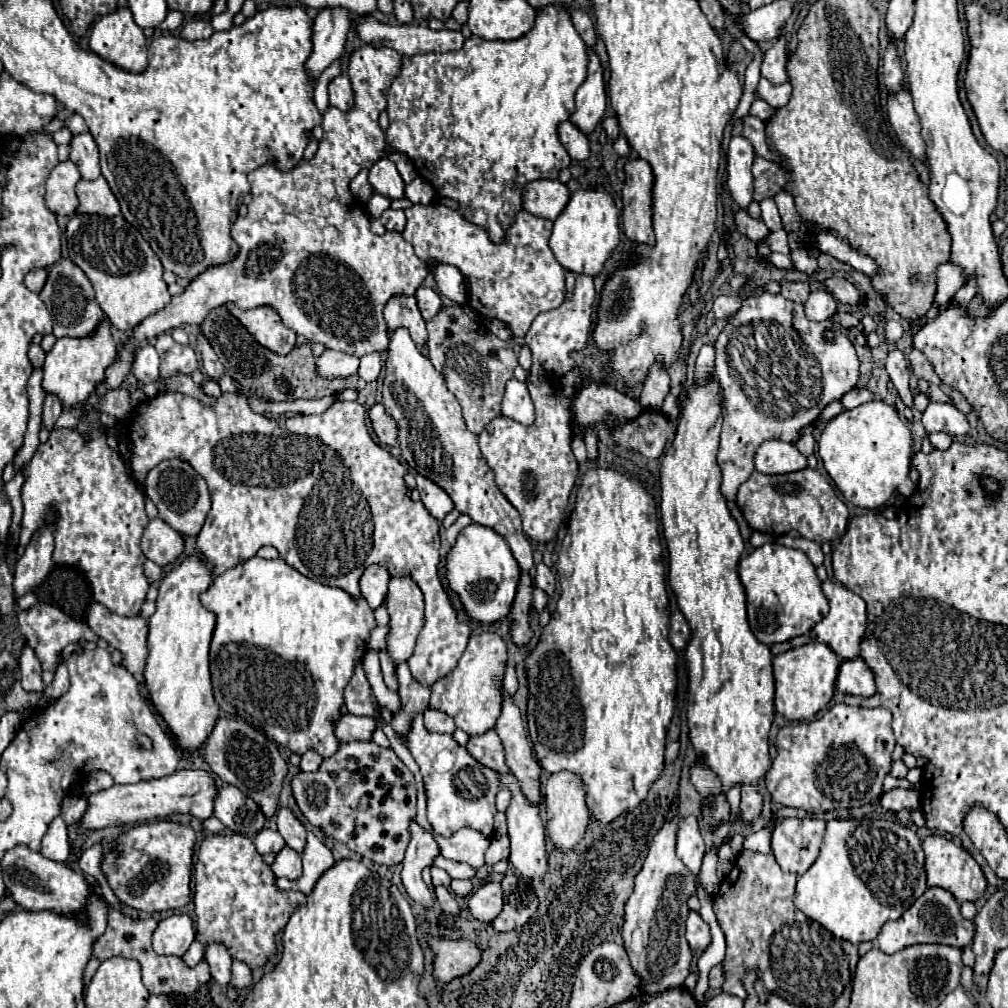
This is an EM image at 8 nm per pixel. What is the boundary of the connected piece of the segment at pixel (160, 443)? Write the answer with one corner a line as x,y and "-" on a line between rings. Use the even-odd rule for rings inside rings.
160,389
156,397
142,401
134,409
128,436
132,443
130,471
136,483
142,485
150,469
160,461
174,457
190,463
204,477
212,497
212,509
202,533
196,537
196,547
212,565
212,575
224,573
254,557
264,545
276,547
280,557
302,575
322,585
338,587
354,599
360,597
358,577
370,565
386,567
392,577
408,575
420,587
426,601
426,623
418,635
414,655
408,659
412,675
422,683
432,685
438,677
452,673
472,631
468,623
458,621
438,579
438,521
422,503
414,503
406,497
408,489
404,477
414,469
374,443
366,427
366,411
360,403
332,403
320,415
268,419
266,415
254,413
242,395
222,393
214,407
206,407
184,393
-
320,481
324,481
324,487
318,485

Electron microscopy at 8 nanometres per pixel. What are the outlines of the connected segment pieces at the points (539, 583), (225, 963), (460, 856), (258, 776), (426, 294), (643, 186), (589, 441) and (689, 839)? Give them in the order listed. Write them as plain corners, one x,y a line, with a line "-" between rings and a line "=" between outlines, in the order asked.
544,563
536,565
536,577
534,577
534,583
536,583
536,587
544,589
548,595
552,595
552,593
554,593
556,579
554,579
552,571
550,571
550,569
548,569
=
208,945
206,947
206,961
212,971
212,979
220,985
230,985
232,979
232,957
226,953
224,945
=
462,827
450,839
438,837
438,835
434,835
434,837
442,849
442,857
454,859
454,861
466,861
474,869
484,865
484,853
492,841
490,835
484,835
470,827
=
222,717
216,721
212,735
204,745
204,759
224,783
238,787
242,793
252,797
266,817
272,817
278,807
278,795
282,789
282,779
288,773
286,761
278,751
276,741
266,737
262,731
246,725
242,719
=
420,287
418,291
416,291
416,297
418,297
418,307
420,307
420,313
422,313
422,317
424,317
424,321
430,321
438,311
442,311
442,307
444,307
444,301
442,301
442,297
434,291
434,289
430,289
430,287
=
630,159
624,165
626,183
622,187
623,231
634,243
654,245
652,231
652,185
654,175
644,159
=
587,427
584,436
584,441
586,445
587,455
590,460
595,460
598,456
597,440
598,437
594,429
592,427
=
694,815
684,817
682,823
680,823
680,827
678,827
678,843
676,843
678,857
684,861
684,865
692,873
698,875
704,851
706,851
706,845
704,845
704,839
700,835
698,819

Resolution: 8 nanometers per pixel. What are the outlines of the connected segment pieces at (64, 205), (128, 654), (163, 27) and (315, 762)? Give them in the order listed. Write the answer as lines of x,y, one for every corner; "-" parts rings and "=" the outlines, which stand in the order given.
62,161
58,163
46,181
46,207
56,213
56,215
72,215
76,213
78,207
78,197
76,197
76,183
80,181
80,171
76,163
=
92,603
86,615
86,623
110,647
122,651
122,663
134,673
134,677
138,677
138,683
142,685
142,665
146,663
148,653
148,621
144,617
112,615
112,611
108,611
104,605
=
170,11
165,20
158,25
158,27
155,27
156,33
178,29
178,27
180,27
180,23
182,23
182,19
184,19
184,15
182,15
180,11
=
308,749
308,751
302,755
300,769
302,769
302,771
314,771
314,769
318,769
320,763
322,763
322,757
320,757
314,749

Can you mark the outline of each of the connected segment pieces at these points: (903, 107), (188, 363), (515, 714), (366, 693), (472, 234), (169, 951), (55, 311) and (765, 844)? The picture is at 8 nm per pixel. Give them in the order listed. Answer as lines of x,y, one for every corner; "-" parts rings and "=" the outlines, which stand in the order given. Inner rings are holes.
906,89
902,93
896,93
894,97
888,97
888,117
890,123
902,141
902,145
922,163
926,163
926,143
920,135
920,119
914,111
912,97
=
170,333
158,335
156,351
160,355
160,379
184,373
191,375
199,368
199,359
190,345
176,343
=
504,693
504,705
496,723
496,733
502,737
506,749
506,763
510,765
510,771
518,777
522,791
526,793
526,797
530,797
530,801
534,801
534,805
540,805
542,795
538,779
542,775
542,767
532,755
520,711
508,693
=
362,661
356,663
354,675
344,687
344,703
350,713
354,715
372,715
374,713
374,703
372,703
372,691
366,681
366,675
362,671
=
442,203
412,205
410,209
406,209
406,219
408,221
404,227
404,237
414,245
416,255
430,267
436,267
440,263
456,265
468,279
474,311
482,317
502,321
514,335
524,337
538,313
562,305
566,297
564,267
556,261
554,253
550,253
550,219
534,217
528,211
520,209
514,215
512,227
508,227
506,237
500,243
490,241
484,227
466,221
456,209
=
190,915
164,917
154,931
154,951
158,955
184,955
194,941
194,925
=
70,259
58,261
48,269
48,281
40,297
50,309
56,337
86,337
100,325
104,317
100,305
96,303
92,283
84,275
84,271
78,265
74,265
=
764,825
760,831
754,831
746,837
744,849
752,849
758,853
770,853
770,835
776,825

